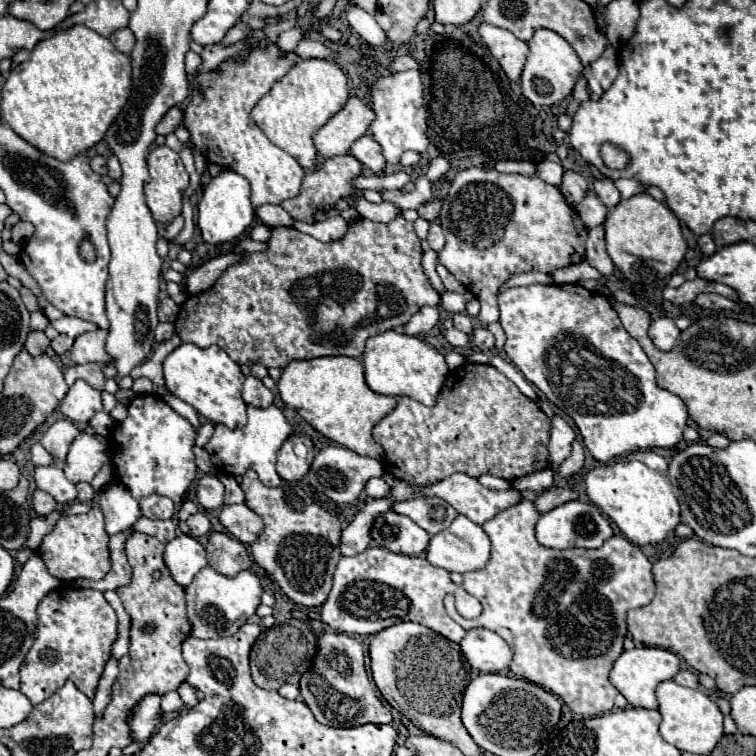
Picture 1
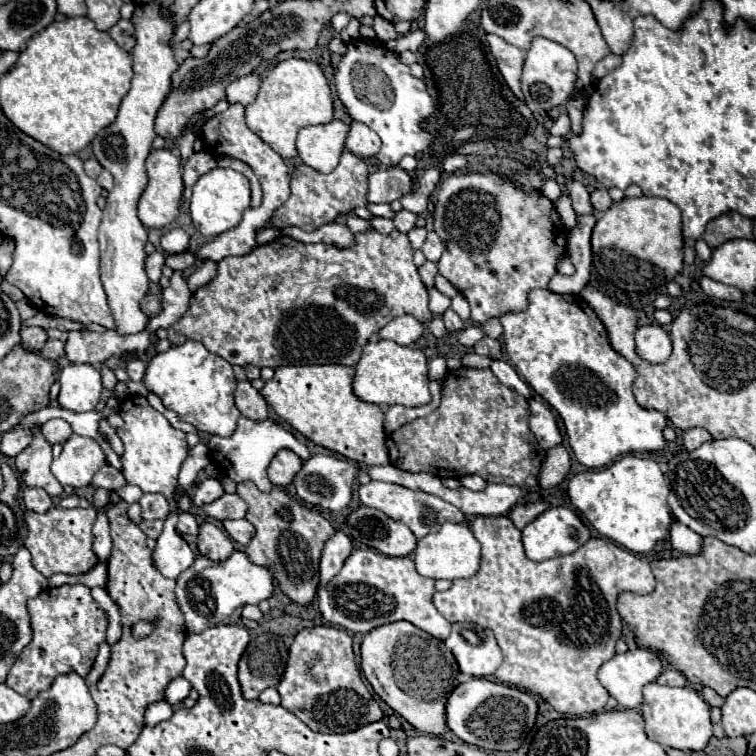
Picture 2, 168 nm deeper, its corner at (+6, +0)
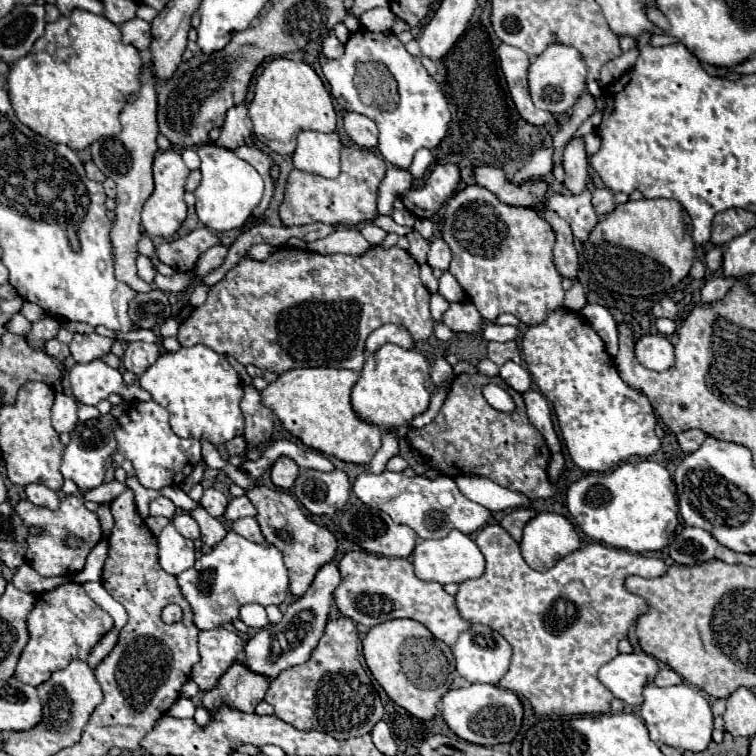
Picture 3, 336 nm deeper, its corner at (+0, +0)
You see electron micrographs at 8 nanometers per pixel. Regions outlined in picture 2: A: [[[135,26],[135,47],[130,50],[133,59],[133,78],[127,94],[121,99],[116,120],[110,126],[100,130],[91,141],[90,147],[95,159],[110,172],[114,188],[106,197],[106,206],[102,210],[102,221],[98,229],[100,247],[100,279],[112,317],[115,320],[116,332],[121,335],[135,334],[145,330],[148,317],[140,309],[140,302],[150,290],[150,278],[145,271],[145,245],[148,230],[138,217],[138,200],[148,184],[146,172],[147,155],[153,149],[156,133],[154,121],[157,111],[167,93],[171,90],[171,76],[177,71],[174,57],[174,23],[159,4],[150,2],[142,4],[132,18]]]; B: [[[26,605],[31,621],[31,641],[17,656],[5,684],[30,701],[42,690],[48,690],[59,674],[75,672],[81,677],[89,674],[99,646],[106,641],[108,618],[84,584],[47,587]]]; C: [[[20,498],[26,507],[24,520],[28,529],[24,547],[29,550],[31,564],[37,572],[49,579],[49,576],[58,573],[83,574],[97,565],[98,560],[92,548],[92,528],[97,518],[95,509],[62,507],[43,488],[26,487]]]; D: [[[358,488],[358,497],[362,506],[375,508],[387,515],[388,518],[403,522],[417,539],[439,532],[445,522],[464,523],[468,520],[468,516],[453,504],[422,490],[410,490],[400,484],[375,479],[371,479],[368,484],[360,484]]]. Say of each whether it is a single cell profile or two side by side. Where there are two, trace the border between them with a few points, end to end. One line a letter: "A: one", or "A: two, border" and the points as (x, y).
A: one
B: one
C: two, border (56, 503), (44, 512), (26, 509)
D: one

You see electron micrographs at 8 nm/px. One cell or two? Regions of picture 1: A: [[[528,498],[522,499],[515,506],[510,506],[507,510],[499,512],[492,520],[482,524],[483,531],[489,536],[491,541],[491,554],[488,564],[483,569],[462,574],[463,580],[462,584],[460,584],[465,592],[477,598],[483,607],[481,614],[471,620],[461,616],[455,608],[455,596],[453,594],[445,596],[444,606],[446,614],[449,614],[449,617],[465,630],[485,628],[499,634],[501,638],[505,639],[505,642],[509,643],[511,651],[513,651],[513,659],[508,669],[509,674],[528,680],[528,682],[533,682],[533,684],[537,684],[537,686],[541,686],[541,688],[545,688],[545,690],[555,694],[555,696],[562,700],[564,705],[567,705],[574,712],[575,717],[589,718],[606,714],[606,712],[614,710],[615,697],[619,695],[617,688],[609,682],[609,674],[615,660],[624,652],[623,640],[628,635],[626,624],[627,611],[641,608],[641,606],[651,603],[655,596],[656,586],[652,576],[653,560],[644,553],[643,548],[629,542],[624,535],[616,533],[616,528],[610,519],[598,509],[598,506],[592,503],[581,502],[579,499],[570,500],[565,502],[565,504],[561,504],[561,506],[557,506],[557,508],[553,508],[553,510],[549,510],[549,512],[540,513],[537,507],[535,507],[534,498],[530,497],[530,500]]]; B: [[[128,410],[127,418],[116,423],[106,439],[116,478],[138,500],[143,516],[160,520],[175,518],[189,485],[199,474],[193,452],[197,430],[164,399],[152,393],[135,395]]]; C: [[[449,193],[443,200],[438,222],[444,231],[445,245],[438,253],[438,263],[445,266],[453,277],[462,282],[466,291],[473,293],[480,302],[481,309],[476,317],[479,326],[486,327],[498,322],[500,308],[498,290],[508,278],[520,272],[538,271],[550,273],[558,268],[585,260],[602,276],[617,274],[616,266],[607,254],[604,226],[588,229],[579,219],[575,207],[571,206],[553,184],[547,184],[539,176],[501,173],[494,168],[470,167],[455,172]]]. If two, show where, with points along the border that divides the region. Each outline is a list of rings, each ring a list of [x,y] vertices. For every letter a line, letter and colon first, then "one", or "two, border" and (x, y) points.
A: two, border (541, 513), (534, 527), (535, 536), (540, 543), (549, 547), (596, 548), (616, 533)
B: two, border (138, 500), (143, 496), (156, 493), (168, 497), (178, 506)
C: two, border (588, 229), (585, 240), (584, 259)

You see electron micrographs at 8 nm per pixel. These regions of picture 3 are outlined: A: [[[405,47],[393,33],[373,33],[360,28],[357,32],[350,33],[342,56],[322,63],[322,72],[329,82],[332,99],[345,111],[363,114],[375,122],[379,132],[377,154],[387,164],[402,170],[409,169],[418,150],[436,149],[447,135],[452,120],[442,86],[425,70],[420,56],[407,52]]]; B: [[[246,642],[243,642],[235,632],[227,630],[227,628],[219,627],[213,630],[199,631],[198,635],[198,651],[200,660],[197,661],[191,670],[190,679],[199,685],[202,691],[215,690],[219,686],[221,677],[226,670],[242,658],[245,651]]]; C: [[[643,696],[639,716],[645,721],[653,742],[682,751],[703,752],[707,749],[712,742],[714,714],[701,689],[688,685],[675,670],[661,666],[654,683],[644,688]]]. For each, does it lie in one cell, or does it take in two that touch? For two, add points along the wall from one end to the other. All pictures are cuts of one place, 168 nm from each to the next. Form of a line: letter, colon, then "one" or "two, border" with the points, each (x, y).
A: one
B: one
C: two, border (654, 682), (660, 686), (676, 685), (684, 682)

